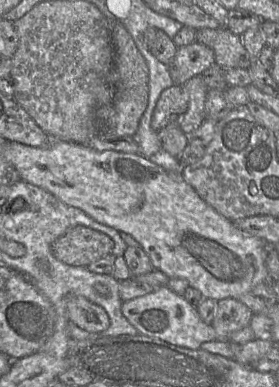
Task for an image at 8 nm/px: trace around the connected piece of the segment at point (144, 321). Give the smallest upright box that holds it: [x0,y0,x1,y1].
[121,286,255,350]

